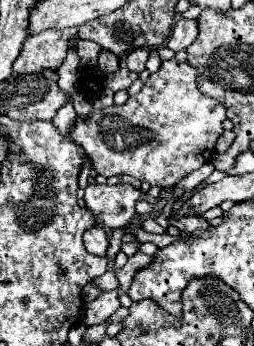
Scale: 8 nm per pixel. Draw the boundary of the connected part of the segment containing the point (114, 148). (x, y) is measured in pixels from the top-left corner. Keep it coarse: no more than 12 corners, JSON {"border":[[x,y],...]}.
{"border":[[163,61],[125,105],[75,117],[99,175],[169,189],[211,161],[225,107]]}

